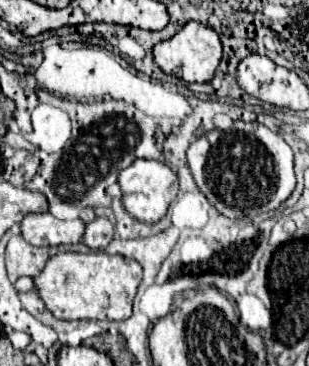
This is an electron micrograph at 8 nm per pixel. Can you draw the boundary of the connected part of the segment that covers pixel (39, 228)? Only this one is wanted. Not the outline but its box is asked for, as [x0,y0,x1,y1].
[21,212,85,246]

